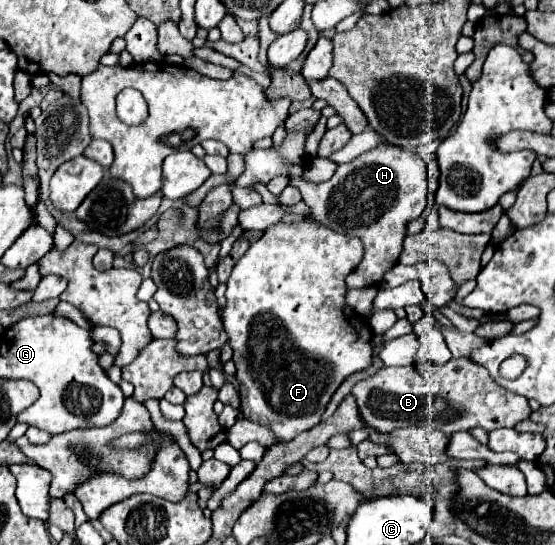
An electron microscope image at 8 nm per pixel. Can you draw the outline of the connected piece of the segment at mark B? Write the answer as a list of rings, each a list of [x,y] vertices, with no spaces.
[[[467,357],[449,359],[445,365],[415,363],[409,367],[383,367],[375,375],[355,383],[351,393],[367,425],[383,433],[409,425],[433,425],[445,435],[473,427],[493,431],[497,427],[513,427],[531,413],[525,397],[499,387],[483,365]]]

